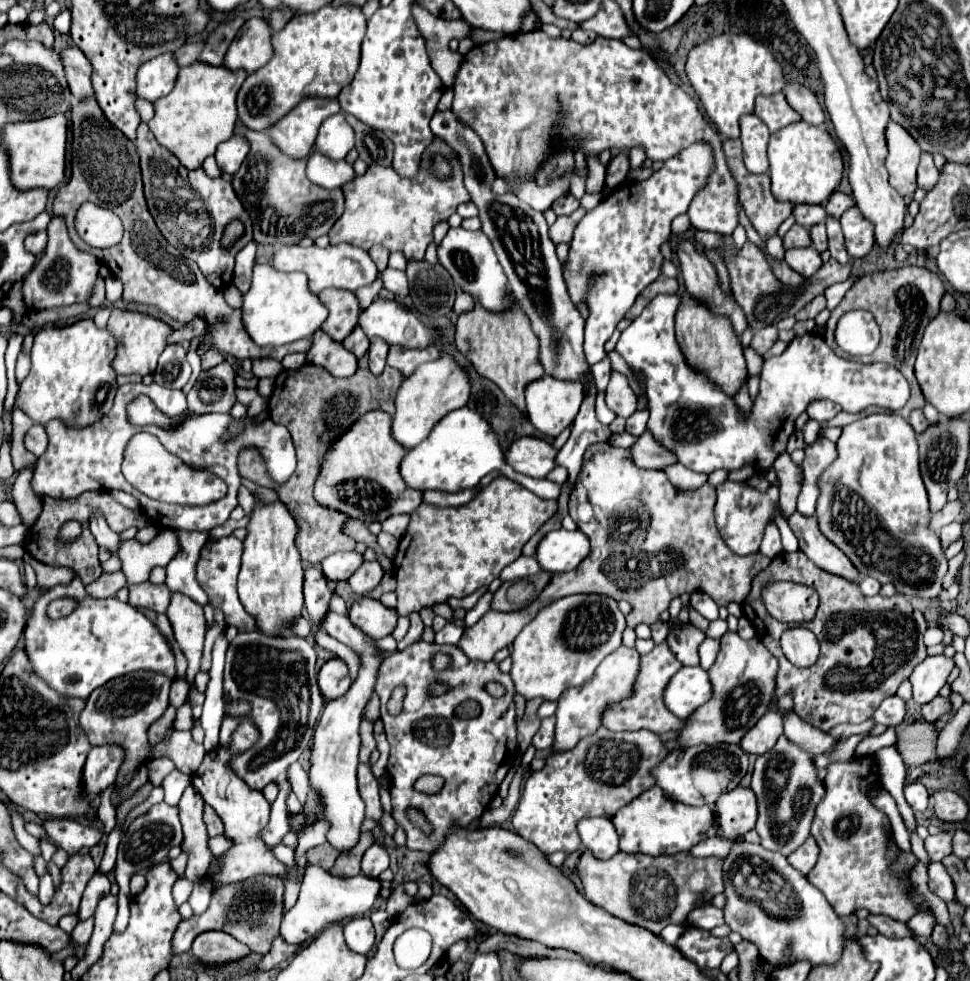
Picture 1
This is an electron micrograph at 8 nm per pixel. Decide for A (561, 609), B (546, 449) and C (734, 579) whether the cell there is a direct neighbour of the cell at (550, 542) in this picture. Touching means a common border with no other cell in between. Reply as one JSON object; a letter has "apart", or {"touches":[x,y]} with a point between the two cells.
{"A":"apart","B":"apart","C":{"touches":[583,559]}}

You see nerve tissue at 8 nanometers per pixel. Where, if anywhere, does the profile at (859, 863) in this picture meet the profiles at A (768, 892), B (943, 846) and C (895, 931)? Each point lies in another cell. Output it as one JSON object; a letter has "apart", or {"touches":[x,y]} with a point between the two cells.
{"A":{"touches":[824,895]},"B":"apart","C":{"touches":[889,916]}}

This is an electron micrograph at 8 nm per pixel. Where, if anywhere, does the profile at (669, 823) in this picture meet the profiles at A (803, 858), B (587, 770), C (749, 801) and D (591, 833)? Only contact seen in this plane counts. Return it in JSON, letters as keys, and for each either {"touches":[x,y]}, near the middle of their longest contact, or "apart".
{"A":"apart","B":{"touches":[631,801]},"C":{"touches":[717,817]},"D":{"touches":[616,833]}}

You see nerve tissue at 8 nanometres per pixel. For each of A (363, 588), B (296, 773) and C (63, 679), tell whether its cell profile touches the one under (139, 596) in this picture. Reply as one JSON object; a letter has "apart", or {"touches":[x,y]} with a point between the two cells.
{"A":"apart","B":"apart","C":{"touches":[132,606]}}

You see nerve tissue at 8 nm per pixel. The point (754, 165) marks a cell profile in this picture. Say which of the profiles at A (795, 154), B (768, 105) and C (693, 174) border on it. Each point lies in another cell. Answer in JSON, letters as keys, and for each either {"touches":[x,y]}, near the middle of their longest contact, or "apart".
{"A":{"touches":[767,153]},"B":{"touches":[762,121]},"C":"apart"}

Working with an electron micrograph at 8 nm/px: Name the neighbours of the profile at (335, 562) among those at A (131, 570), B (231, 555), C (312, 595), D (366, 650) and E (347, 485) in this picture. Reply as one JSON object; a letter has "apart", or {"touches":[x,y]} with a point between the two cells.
{"A":"apart","B":"apart","C":{"touches":[323,573]},"D":"apart","E":"apart"}

